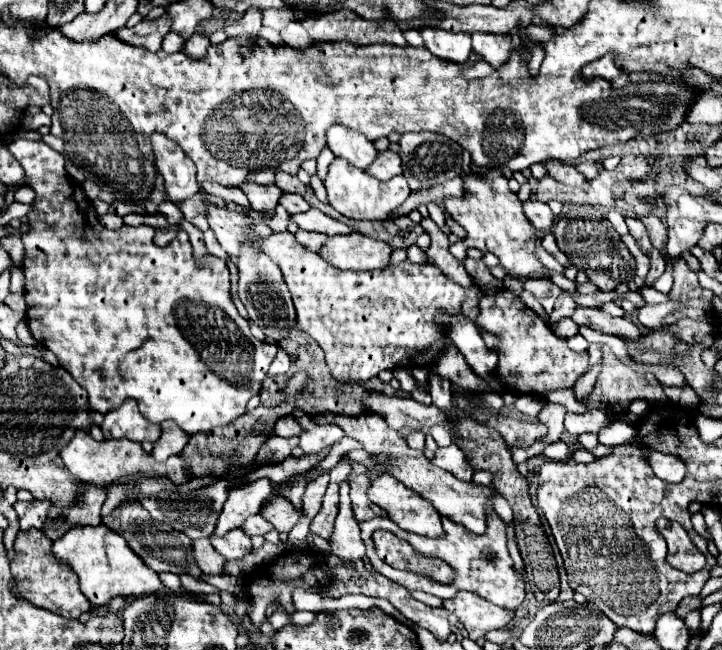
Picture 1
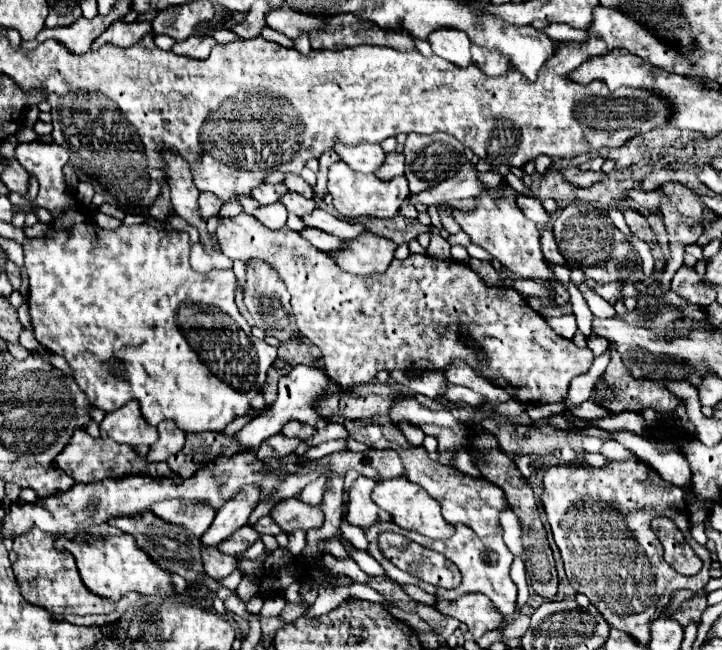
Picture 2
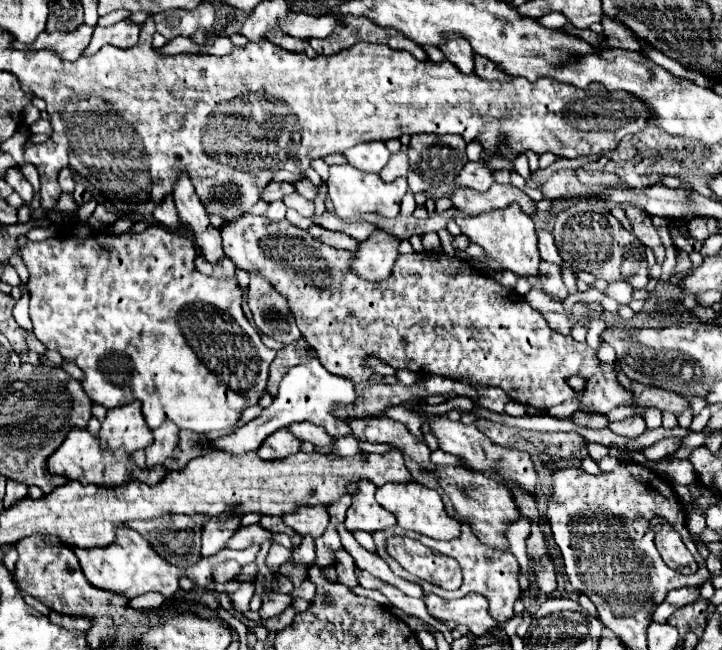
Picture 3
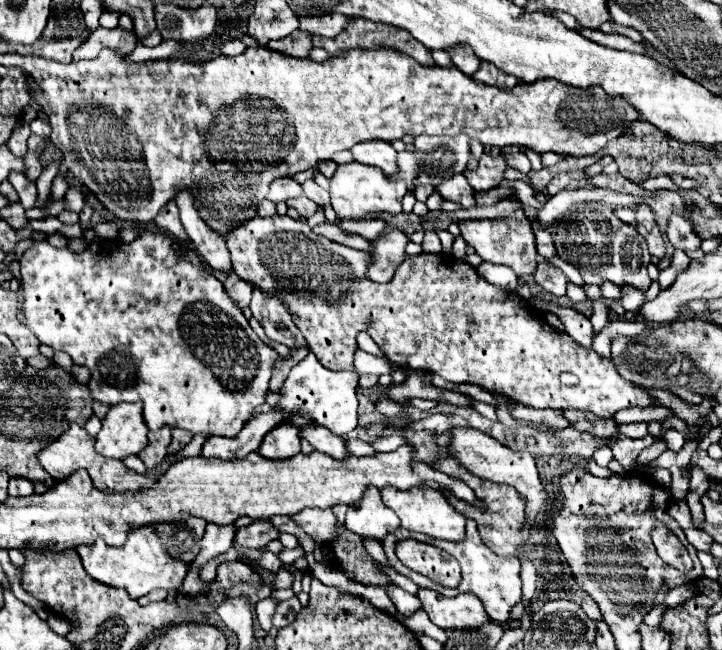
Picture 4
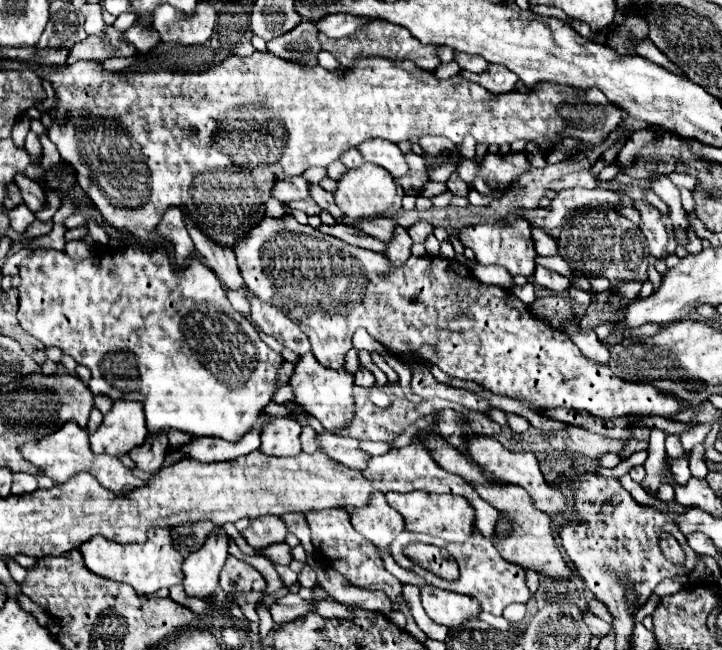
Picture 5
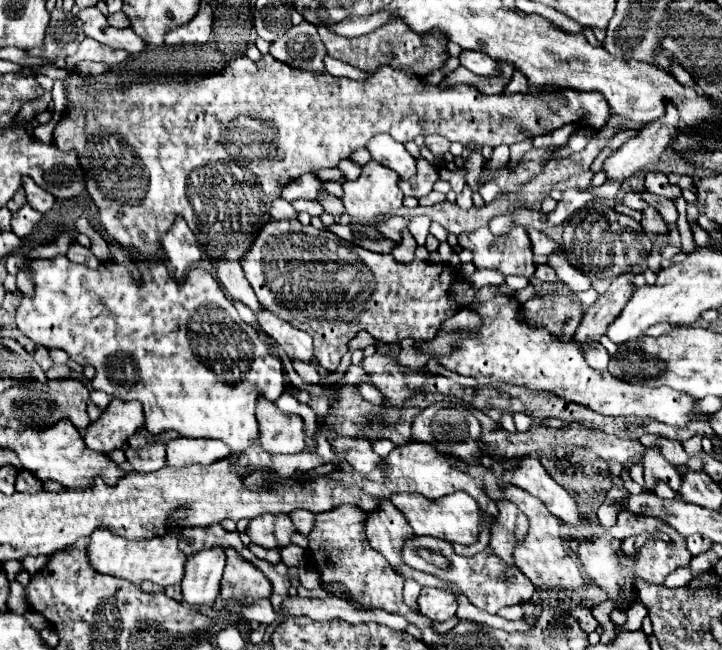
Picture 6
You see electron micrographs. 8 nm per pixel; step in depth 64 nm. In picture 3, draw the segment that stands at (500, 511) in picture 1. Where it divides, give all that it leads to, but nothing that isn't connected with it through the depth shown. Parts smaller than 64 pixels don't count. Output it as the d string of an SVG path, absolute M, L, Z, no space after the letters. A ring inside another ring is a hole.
M520 518L516 524L512 524L506 532L508 536L508 542L510 542L510 552L518 558L520 562L520 570L522 574L526 576L528 582L532 582L532 576L534 576L534 570L532 570L532 562L528 560L528 554L526 554L526 540L530 536L530 520Z

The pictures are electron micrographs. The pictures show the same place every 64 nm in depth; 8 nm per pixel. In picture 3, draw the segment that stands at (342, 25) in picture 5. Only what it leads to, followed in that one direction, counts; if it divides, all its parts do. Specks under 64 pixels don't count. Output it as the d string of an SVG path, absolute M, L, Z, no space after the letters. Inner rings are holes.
M294 14L284 20L284 32L296 38L312 38L312 36L328 36L334 32L340 18L326 14L326 16L308 16L308 14Z

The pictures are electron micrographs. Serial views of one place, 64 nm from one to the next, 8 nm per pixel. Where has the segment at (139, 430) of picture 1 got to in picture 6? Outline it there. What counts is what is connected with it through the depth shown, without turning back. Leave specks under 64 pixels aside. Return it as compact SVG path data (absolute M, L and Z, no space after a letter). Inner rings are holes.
M112 400L102 416L82 432L82 438L90 450L110 452L122 448L128 438L142 428L142 422L144 414L140 402Z

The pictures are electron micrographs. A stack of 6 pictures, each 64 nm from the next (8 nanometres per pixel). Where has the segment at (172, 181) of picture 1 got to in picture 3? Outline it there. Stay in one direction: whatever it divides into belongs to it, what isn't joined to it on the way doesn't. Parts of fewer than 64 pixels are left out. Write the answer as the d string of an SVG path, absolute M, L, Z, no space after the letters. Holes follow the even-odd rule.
M186 172L180 174L180 180L176 182L172 198L174 198L180 220L192 232L194 244L200 248L202 256L210 264L218 264L226 256L224 248L222 248L220 230L210 224L210 220L208 220L208 216L204 212L204 206L202 206L200 198L196 196L194 186L192 186Z

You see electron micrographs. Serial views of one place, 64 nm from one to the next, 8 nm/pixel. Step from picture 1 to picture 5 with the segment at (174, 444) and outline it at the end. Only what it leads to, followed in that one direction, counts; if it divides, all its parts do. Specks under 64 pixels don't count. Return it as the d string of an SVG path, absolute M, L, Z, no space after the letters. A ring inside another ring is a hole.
M148 436L142 446L136 446L130 452L130 458L134 460L136 468L144 472L154 472L162 466L166 450L168 450L166 436Z

